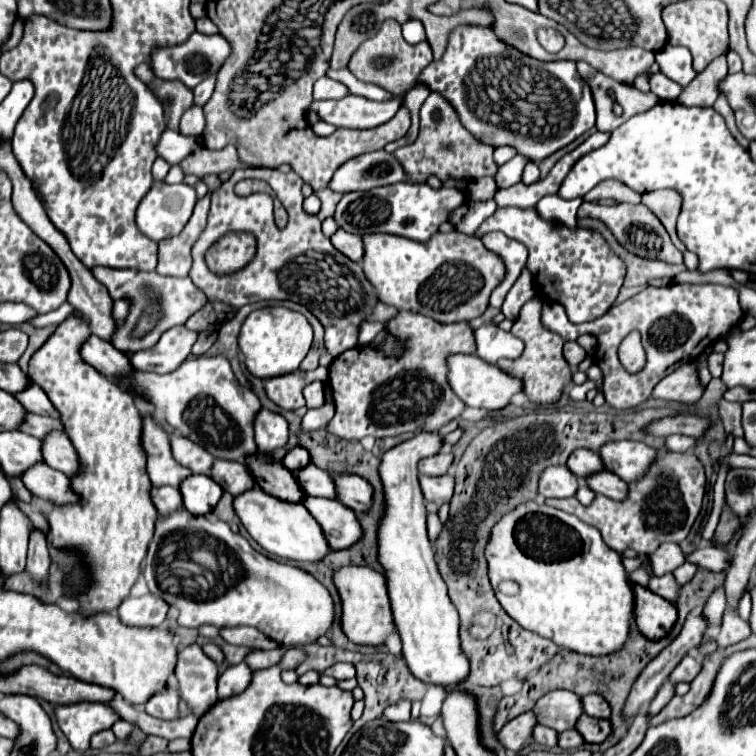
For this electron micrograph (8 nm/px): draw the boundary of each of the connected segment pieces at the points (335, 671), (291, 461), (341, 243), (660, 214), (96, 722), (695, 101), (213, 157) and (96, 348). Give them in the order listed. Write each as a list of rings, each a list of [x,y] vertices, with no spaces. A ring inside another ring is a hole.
[[[334,664],[332,668],[326,670],[328,676],[334,676],[336,680],[348,680],[356,676],[356,668],[352,664]]]
[[[296,446],[296,448],[292,448],[290,452],[286,452],[286,456],[282,458],[282,464],[284,464],[290,472],[296,472],[296,470],[300,470],[302,466],[310,464],[310,454],[308,454],[302,446]]]
[[[338,230],[332,236],[332,244],[334,244],[334,248],[338,252],[342,252],[344,256],[348,256],[350,260],[360,262],[362,256],[364,256],[364,248],[362,248],[362,238],[360,236],[354,236],[354,234],[348,234],[344,230]]]
[[[656,190],[642,196],[642,204],[664,224],[670,232],[674,246],[680,252],[686,252],[686,246],[676,236],[676,218],[680,214],[680,194],[676,190]]]
[[[76,702],[56,706],[54,716],[60,730],[70,740],[70,746],[82,752],[88,750],[92,734],[110,728],[118,718],[116,712],[110,710],[106,704],[96,702]]]
[[[726,54],[712,60],[708,68],[698,74],[678,96],[678,104],[696,106],[696,108],[710,108],[718,98],[718,84],[728,74]]]
[[[228,144],[222,150],[206,150],[202,146],[198,146],[192,156],[186,156],[180,164],[184,174],[194,174],[198,178],[206,176],[206,174],[218,174],[224,170],[238,170],[238,168],[250,168],[248,164],[240,162],[238,154],[236,154],[236,146]]]
[[[92,334],[84,342],[84,348],[80,348],[80,356],[86,364],[92,364],[104,376],[122,376],[132,370],[132,364],[124,352]]]

